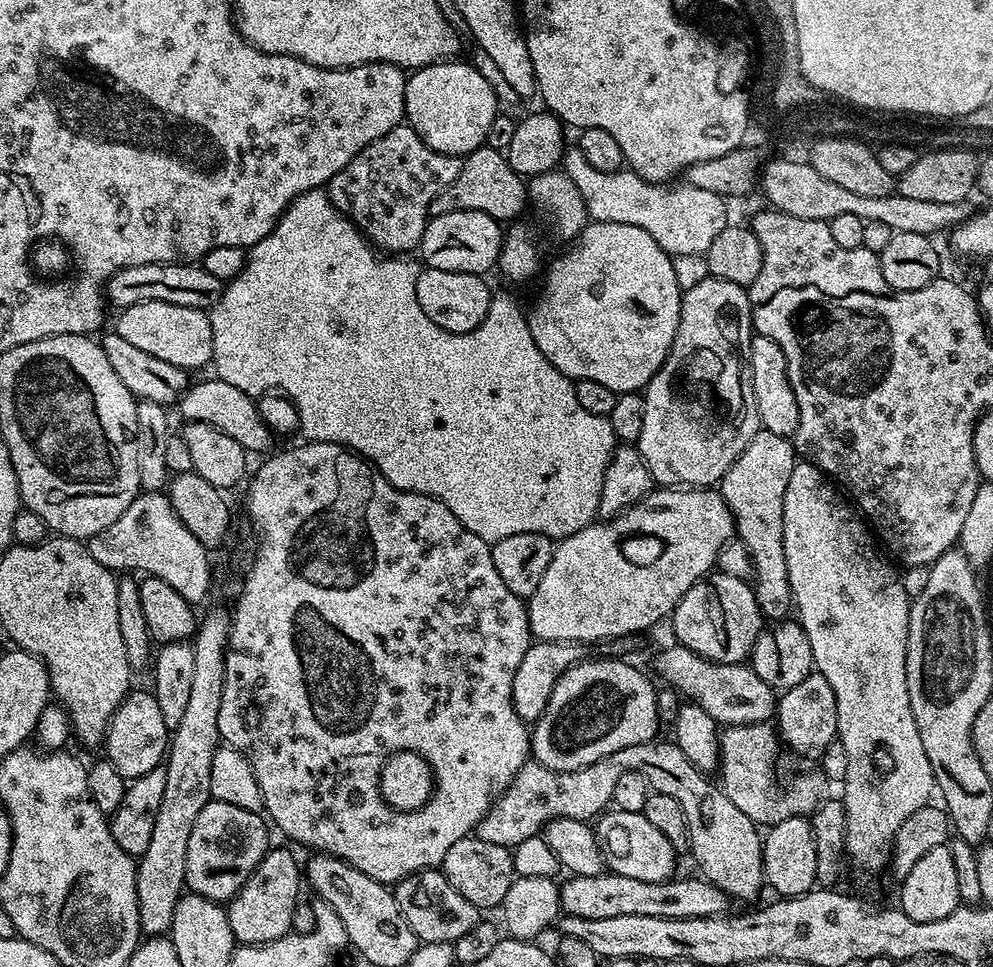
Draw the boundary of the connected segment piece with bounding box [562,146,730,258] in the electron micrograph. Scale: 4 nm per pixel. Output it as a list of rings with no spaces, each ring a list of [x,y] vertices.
[[[572,146],[565,151],[564,158],[562,161],[562,171],[569,176],[570,181],[574,182],[574,185],[577,186],[579,194],[582,196],[582,202],[585,203],[585,209],[588,211],[589,217],[595,222],[622,222],[626,226],[638,226],[642,230],[646,230],[646,234],[650,234],[650,238],[654,238],[654,242],[658,242],[658,246],[662,246],[662,250],[668,253],[669,256],[675,258],[677,256],[682,255],[705,255],[710,250],[710,242],[714,242],[714,238],[718,238],[718,234],[722,234],[722,230],[726,225],[730,223],[730,216],[728,216],[728,208],[726,205],[725,197],[719,196],[718,194],[710,194],[710,190],[698,190],[697,188],[693,188],[691,186],[683,186],[684,188],[672,188],[676,186],[669,186],[667,183],[663,184],[651,184],[648,180],[643,180],[641,176],[638,175],[637,172],[631,170],[621,170],[618,172],[603,172],[602,170],[594,170],[594,166],[590,166],[590,162],[586,162],[586,157],[582,155],[582,150],[578,146]]]

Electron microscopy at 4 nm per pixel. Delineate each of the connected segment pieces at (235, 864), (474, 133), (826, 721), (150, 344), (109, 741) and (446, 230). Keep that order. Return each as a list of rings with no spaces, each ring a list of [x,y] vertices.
[[[209,800],[206,806],[202,806],[202,814],[198,814],[198,818],[194,818],[194,826],[190,830],[190,842],[186,845],[186,874],[184,875],[184,883],[189,893],[201,896],[207,900],[217,902],[227,902],[238,894],[238,890],[246,882],[246,878],[250,878],[250,874],[258,866],[258,862],[262,862],[262,858],[270,851],[270,843],[268,844],[268,828],[265,817],[260,812],[251,812],[250,810],[242,810],[242,806],[230,806],[221,800]]]
[[[453,58],[415,69],[404,86],[404,115],[408,127],[420,135],[426,146],[443,156],[463,158],[474,149],[485,147],[498,106],[491,82],[474,65],[460,62]]]
[[[815,670],[806,678],[802,678],[798,686],[787,689],[779,697],[774,720],[778,725],[778,735],[787,747],[789,744],[798,755],[805,756],[812,762],[819,761],[826,746],[830,746],[830,742],[838,736],[836,695],[834,690],[830,690],[830,682],[826,682],[822,673]]]
[[[138,302],[134,306],[123,309],[114,324],[114,330],[130,346],[138,346],[138,350],[146,350],[146,354],[154,354],[154,358],[162,358],[185,370],[200,368],[212,360],[214,338],[211,336],[209,313],[190,306],[174,306],[170,302]]]
[[[129,691],[124,700],[114,710],[108,723],[108,731],[104,733],[102,747],[106,751],[106,759],[116,767],[125,781],[136,780],[142,774],[150,774],[150,770],[161,767],[165,763],[170,730],[162,719],[162,710],[158,710],[158,702],[151,691]]]
[[[478,210],[442,212],[433,215],[424,227],[418,256],[429,268],[454,270],[475,276],[488,274],[491,268],[493,271],[499,265],[504,233],[501,221],[490,218],[490,214],[482,214]]]

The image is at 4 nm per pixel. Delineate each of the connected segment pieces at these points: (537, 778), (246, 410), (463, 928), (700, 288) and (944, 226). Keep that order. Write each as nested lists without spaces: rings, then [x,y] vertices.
[[[649,742],[638,746],[626,746],[626,750],[614,750],[606,758],[598,758],[590,766],[573,772],[555,772],[546,766],[529,762],[518,770],[518,774],[510,782],[503,796],[497,796],[496,802],[485,816],[480,820],[474,835],[482,842],[494,842],[494,846],[502,846],[509,850],[516,847],[518,842],[526,842],[526,838],[541,835],[544,825],[558,818],[574,818],[575,820],[591,821],[599,817],[612,804],[614,782],[622,778],[627,772],[640,772],[646,778],[649,789],[662,794],[670,794],[670,798],[678,798],[678,806],[682,806],[682,814],[686,814],[686,830],[690,834],[690,856],[696,859],[700,867],[699,875],[708,883],[724,891],[725,897],[736,900],[752,900],[765,887],[764,878],[764,845],[762,843],[761,829],[715,783],[712,784],[705,773],[699,772],[682,754],[682,750],[674,742],[660,744]]]
[[[217,378],[200,380],[197,384],[195,381],[180,397],[179,408],[185,421],[206,422],[222,430],[222,434],[234,438],[234,442],[238,442],[238,446],[242,446],[245,453],[264,451],[267,453],[269,451],[267,448],[271,446],[272,440],[274,441],[273,432],[268,429],[266,422],[262,422],[260,413],[256,410],[256,400],[243,393],[242,390],[238,390],[237,387],[230,386],[229,382]]]
[[[427,868],[424,872],[415,872],[402,878],[394,886],[394,895],[406,922],[410,922],[410,930],[414,930],[420,944],[453,945],[458,938],[462,938],[462,934],[474,930],[474,926],[479,924],[482,919],[481,909],[475,908],[470,902],[466,902],[466,898],[462,898],[462,894],[458,894],[458,890],[454,890],[454,886],[450,886],[450,882],[445,878],[443,871],[434,868]]]
[[[708,275],[704,281],[682,292],[680,321],[674,342],[664,359],[664,365],[642,392],[644,413],[638,447],[657,485],[715,485],[724,479],[726,470],[730,470],[742,450],[746,450],[750,438],[761,431],[750,378],[750,342],[753,335],[752,303],[748,300],[745,285]]]
[[[793,158],[772,160],[763,165],[762,188],[764,196],[771,207],[778,212],[785,212],[794,218],[803,220],[833,220],[838,214],[858,214],[858,218],[874,222],[886,222],[893,232],[906,234],[922,234],[929,238],[935,237],[935,232],[947,233],[949,230],[972,217],[973,205],[968,200],[962,202],[921,202],[919,198],[906,198],[899,194],[866,198],[863,194],[853,194],[830,182],[830,178],[817,176],[809,168],[803,168]]]

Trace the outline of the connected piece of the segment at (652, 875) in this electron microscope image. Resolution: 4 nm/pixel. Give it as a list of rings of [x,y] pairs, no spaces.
[[[605,811],[595,821],[594,831],[596,841],[600,843],[600,849],[604,852],[605,865],[618,875],[638,878],[638,882],[659,884],[677,875],[678,853],[674,846],[670,846],[670,841],[646,819],[643,812]]]

